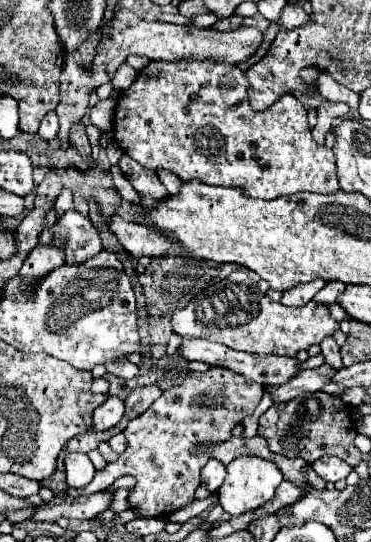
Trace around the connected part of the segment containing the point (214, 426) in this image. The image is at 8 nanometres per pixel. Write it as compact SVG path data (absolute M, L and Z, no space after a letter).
M211 367L205 373L187 373L179 387L163 391L163 395L137 419L127 423L123 431L127 435L127 449L117 461L107 463L97 471L93 481L81 489L67 489L69 497L81 497L111 487L117 477L135 475L137 485L131 491L131 509L141 517L165 517L175 509L193 501L193 493L199 485L199 473L207 455L191 455L197 443L219 443L231 437L231 429L239 425L263 397L263 385L247 381L229 369Z

